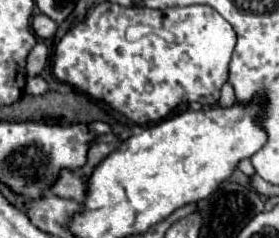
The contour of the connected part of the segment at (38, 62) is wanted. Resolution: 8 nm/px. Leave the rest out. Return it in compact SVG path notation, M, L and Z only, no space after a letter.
M38 42L38 44L30 50L30 54L28 54L26 74L28 74L28 76L38 76L38 74L44 70L46 60L48 60L48 50L46 50L46 46L44 46L42 42Z

